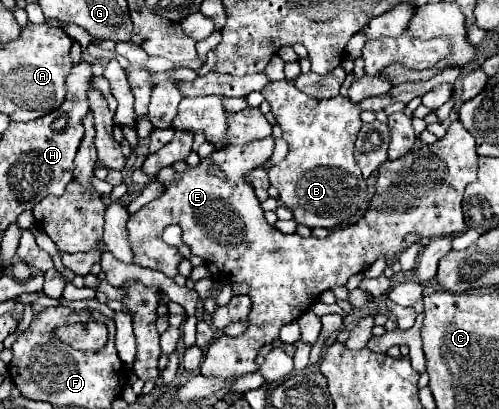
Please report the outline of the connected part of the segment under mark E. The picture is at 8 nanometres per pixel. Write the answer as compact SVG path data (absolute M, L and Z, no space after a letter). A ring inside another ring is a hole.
M452 122L446 136L442 140L438 140L436 144L422 146L420 150L408 152L398 160L384 162L384 166L380 166L380 170L378 170L376 194L374 194L364 218L358 220L358 224L354 224L354 226L332 232L324 240L318 240L314 236L302 238L300 234L282 234L280 230L276 230L274 226L270 226L266 222L260 202L254 194L254 188L244 180L244 176L250 170L254 170L256 166L260 166L262 162L266 162L272 156L272 150L274 150L272 136L264 138L260 142L250 142L248 146L224 146L224 148L216 150L210 158L200 160L200 164L196 168L190 168L184 174L178 174L176 184L168 186L160 198L148 202L144 208L140 208L136 214L132 214L128 220L128 232L130 232L128 238L130 238L132 250L134 250L134 262L138 266L160 270L170 278L174 278L178 274L176 268L182 260L182 254L178 252L178 248L162 242L164 228L170 224L178 224L184 232L182 234L184 244L190 248L190 252L194 256L204 258L204 262L212 274L212 280L216 280L220 284L246 282L250 286L252 307L250 316L248 316L248 320L250 320L248 330L242 336L228 338L228 340L222 340L222 336L220 336L218 340L214 340L208 346L204 360L200 364L200 374L204 374L204 376L236 378L246 372L254 372L258 368L258 364L254 362L258 348L268 342L274 342L284 324L298 320L310 308L314 298L318 300L322 292L326 292L334 286L344 286L352 274L358 274L358 272L366 270L368 266L372 266L378 256L390 258L390 256L398 254L402 250L402 240L408 232L416 232L422 238L436 238L436 236L460 234L466 230L466 222L464 222L464 214L462 214L462 194L464 194L466 184L476 180L478 154L476 154L474 136L468 130L464 130L464 126L460 122ZM212 166L220 168L226 174L226 180L220 180L218 176L214 176L210 172Z

